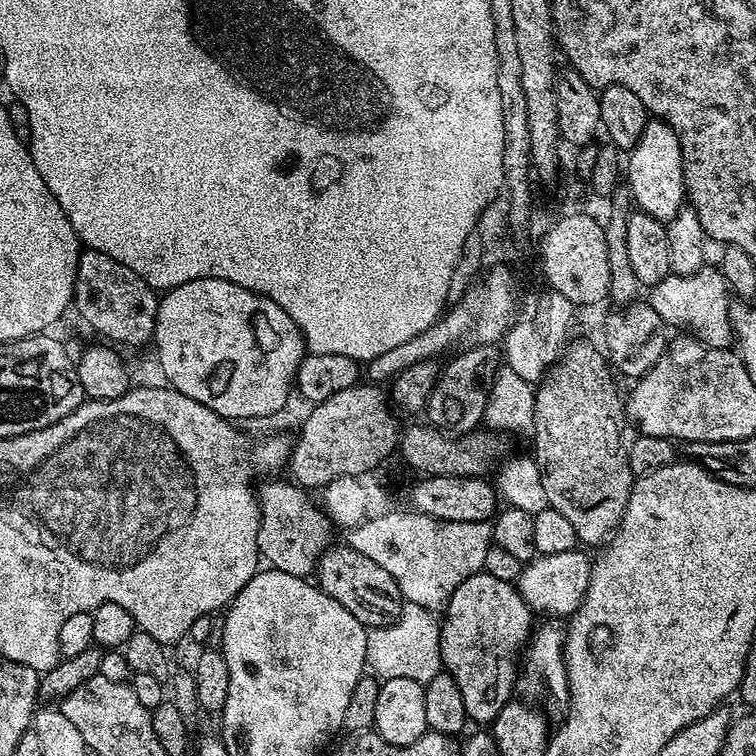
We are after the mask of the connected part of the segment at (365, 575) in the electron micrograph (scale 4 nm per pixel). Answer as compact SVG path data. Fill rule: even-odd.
M332 546L322 553L319 562L316 563L314 580L324 595L329 596L334 602L338 602L338 606L345 608L350 614L354 614L356 621L363 624L365 629L381 630L396 623L397 597L386 587L381 573L377 572L372 564L354 553L351 548Z

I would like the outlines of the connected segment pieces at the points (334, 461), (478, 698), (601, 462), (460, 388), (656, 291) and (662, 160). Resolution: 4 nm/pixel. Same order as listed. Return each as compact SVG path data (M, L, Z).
M357 384L342 390L310 410L312 412L289 453L288 471L299 487L322 490L334 479L375 471L380 460L395 453L398 438L394 434L393 413L387 401L378 397L374 389L377 387L365 385Z
M481 570L466 578L466 582L462 582L458 590L454 590L442 615L444 620L442 618L440 624L440 656L443 660L443 671L456 683L456 688L460 691L465 717L469 721L477 720L480 726L491 725L499 717L496 715L509 707L507 704L512 696L512 683L516 680L516 672L518 676L518 665L530 640L528 627L534 620L533 613L529 612L513 585L511 588L506 581L495 580L488 570Z
M572 342L560 353L559 361L549 368L543 380L535 385L532 397L531 451L542 480L542 490L546 490L548 507L570 522L581 545L603 545L620 527L620 519L634 483L626 459L626 444L620 441L620 424L616 421L622 416L622 400L616 397L611 375L613 373L600 356L595 343Z
M472 346L461 352L464 352L461 356L453 355L453 360L443 365L426 409L427 423L447 438L463 438L475 433L479 429L476 427L481 427L484 406L488 400L487 388L497 375L496 363L499 365L502 360L501 353L492 346Z
M704 265L690 275L668 274L662 282L649 287L647 307L657 319L672 326L688 328L701 343L712 349L729 349L733 345L732 327L729 324L730 289L717 267Z
M649 119L642 138L626 156L626 184L639 211L649 220L667 222L675 218L685 197L684 174L680 169L680 143L671 127L663 120Z

